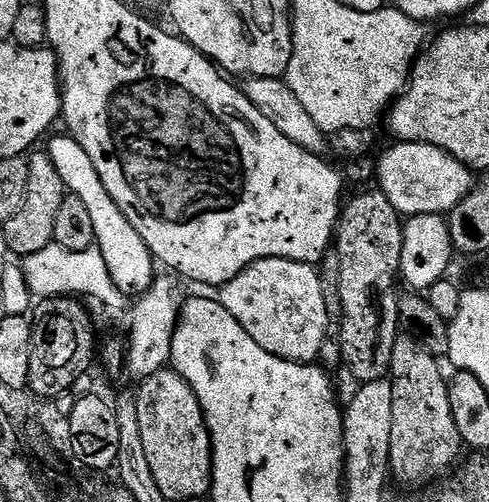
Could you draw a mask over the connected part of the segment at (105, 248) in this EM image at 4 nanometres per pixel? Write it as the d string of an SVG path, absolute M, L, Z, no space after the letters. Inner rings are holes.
M70 135L62 136L52 136L46 142L48 145L45 146L45 152L57 167L57 175L61 175L68 194L81 199L81 203L85 203L85 208L89 210L95 232L95 244L101 255L105 255L105 263L109 267L109 275L113 275L113 283L117 283L117 287L127 295L146 293L157 276L157 265L149 247L145 247L141 235L133 231L133 223L125 219L117 203L113 203L109 191L105 191L105 183L101 183L101 175L97 175L97 167L93 167L93 159L85 155L85 147L81 147L81 143L77 143Z

